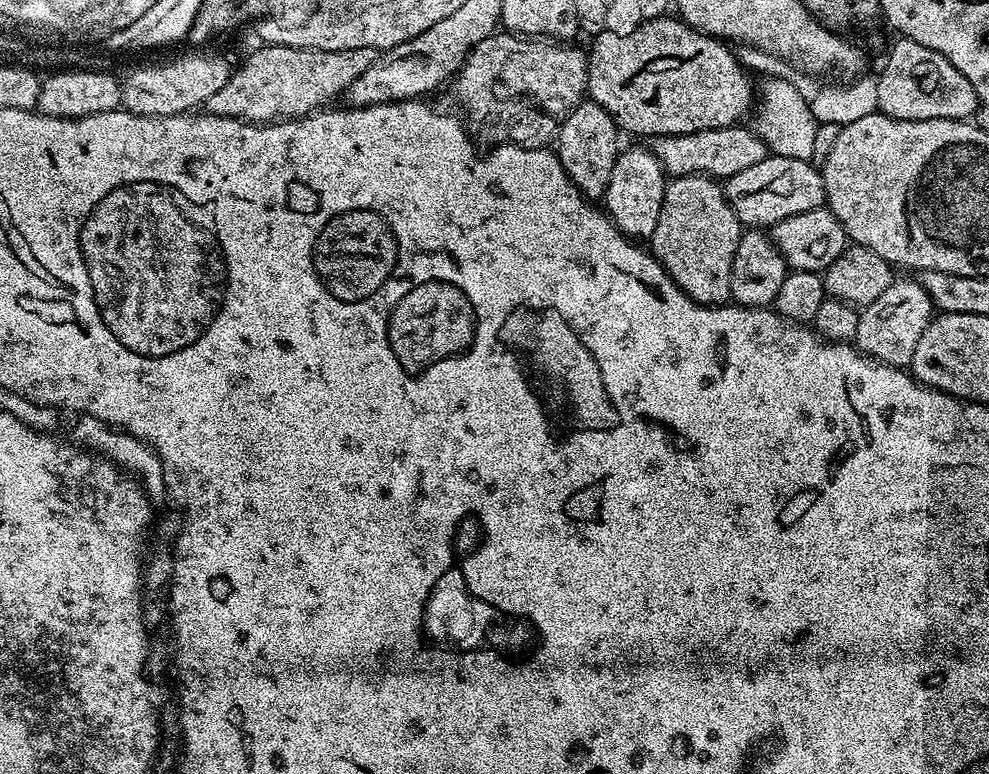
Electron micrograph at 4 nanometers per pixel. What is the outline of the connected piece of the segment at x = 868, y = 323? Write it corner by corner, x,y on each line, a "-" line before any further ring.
893,279
890,286
886,286
886,294
874,298
874,302
867,304
860,312
858,318
858,330
856,331
855,347
865,356
894,366
895,368
907,369
914,358
914,350
918,346
918,338
922,338
922,330
934,318
932,300
926,294
926,290
915,279

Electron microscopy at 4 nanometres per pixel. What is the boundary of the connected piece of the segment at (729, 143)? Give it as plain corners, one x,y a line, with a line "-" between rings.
739,123
725,128
707,128
694,134
674,134
673,136
657,136
651,141
650,147
655,152
658,162
664,167
669,177
673,176
711,176
727,178
747,170
757,162
769,156
764,139
751,127
740,128

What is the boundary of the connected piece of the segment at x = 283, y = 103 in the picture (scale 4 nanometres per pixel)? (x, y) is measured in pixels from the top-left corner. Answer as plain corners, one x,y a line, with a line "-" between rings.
265,44
257,49
257,52
252,52
245,58
241,68
240,65
233,67
226,86
222,86
222,90
216,91
208,99
206,108
211,115
247,120
250,124
259,125
307,116
331,105
335,101
332,100
335,96
340,95
341,97
347,93
349,86
368,69
374,59
374,54
368,48
366,50
323,52
322,50
302,50
290,46

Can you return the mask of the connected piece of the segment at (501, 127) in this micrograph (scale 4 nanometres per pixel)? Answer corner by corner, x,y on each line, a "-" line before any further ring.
507,30
478,42
451,81
467,127
480,132
489,128
518,148
548,148
556,139
560,121
588,91
588,52
576,46
551,38
525,38

